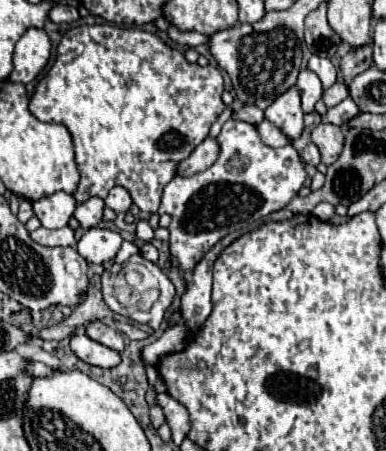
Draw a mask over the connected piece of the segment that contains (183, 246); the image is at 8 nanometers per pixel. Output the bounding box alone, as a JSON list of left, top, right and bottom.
[158,119,306,271]

